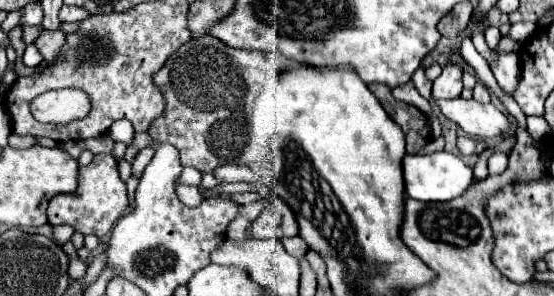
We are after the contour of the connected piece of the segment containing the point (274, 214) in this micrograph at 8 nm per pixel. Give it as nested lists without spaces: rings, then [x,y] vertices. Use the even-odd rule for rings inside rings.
[[[277,196],[267,202],[267,208],[259,214],[257,220],[251,222],[247,228],[251,238],[287,238],[287,236],[297,236],[299,226],[295,224],[295,214],[283,204]]]

